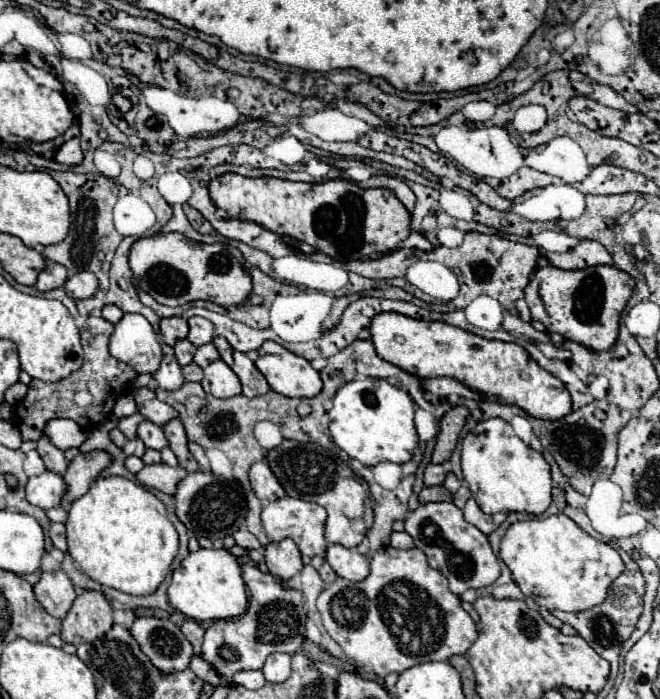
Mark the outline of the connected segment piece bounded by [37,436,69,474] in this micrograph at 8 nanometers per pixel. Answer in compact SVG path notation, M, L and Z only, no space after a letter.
M41 436L41 438L37 440L37 452L39 452L39 456L43 458L47 470L57 472L57 474L63 474L63 472L67 470L69 462L65 460L63 452L61 452L59 448L55 448L55 446L49 442L47 436Z

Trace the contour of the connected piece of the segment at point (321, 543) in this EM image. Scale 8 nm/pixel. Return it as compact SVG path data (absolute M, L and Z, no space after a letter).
M285 496L281 500L273 500L269 506L263 508L263 514L261 514L263 530L269 540L291 538L299 546L301 554L307 554L307 556L323 556L325 554L325 550L327 550L327 542L323 536L325 520L327 520L327 512L323 506L319 506L315 502L289 498L289 496Z

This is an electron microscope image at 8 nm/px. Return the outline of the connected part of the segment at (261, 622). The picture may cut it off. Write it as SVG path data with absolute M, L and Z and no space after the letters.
M243 566L243 580L251 590L249 608L237 618L217 620L211 628L207 628L201 654L203 660L227 680L241 670L261 670L265 658L273 652L297 652L305 638L303 632L307 610L301 592L281 588L271 574L263 574L255 566Z

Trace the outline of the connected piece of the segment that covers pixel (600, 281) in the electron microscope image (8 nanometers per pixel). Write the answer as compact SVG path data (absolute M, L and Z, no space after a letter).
M555 266L537 268L525 288L533 320L591 350L609 350L619 336L619 318L635 288L635 280L615 266L591 266L585 270L561 270Z

